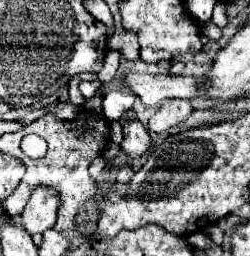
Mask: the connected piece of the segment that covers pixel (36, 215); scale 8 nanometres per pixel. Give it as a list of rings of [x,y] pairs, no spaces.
[[[38,186],[26,208],[22,210],[22,224],[28,234],[42,234],[48,228],[54,228],[58,218],[58,206],[62,204],[58,192],[50,186]]]

